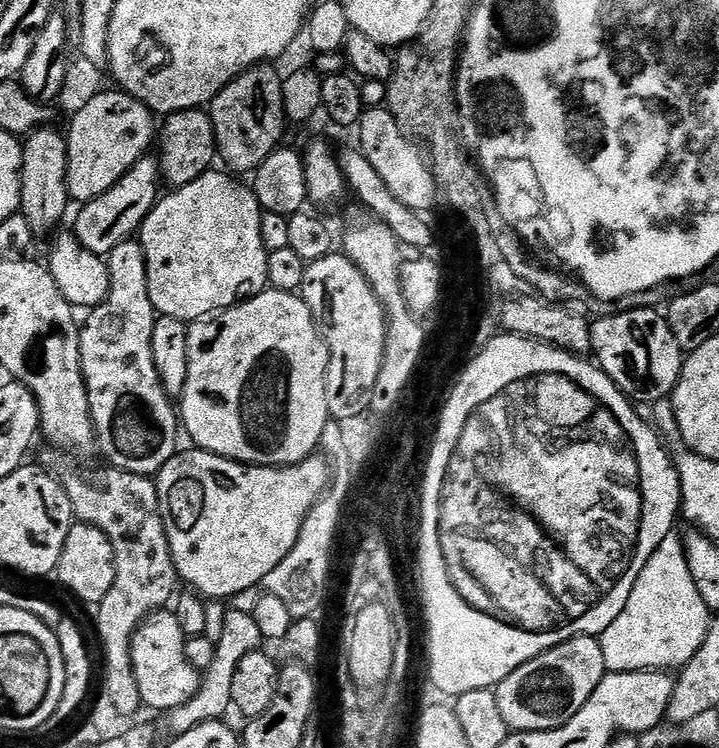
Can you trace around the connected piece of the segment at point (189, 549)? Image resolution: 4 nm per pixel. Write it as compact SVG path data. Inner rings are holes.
M181 451L162 466L155 477L162 522L170 542L170 554L177 577L191 591L216 602L236 596L255 584L264 584L266 577L294 550L298 534L317 500L330 484L330 464L323 455L313 454L301 464L282 468L262 468L258 464L240 464L215 456L212 452Z

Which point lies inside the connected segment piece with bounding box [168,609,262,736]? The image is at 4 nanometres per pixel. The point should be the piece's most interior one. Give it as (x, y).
(239, 635)

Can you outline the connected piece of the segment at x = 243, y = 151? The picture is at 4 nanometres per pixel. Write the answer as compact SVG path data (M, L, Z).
M268 62L247 68L210 101L216 150L219 159L224 159L233 173L255 173L257 166L266 162L268 155L281 147L283 140L280 139L284 136L284 124L286 125L282 102L284 82L281 73L276 73L272 68L275 67Z

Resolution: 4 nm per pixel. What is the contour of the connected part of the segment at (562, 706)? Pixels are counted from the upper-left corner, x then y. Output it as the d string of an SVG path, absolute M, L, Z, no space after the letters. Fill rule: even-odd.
M575 636L565 644L554 646L538 658L518 666L494 691L498 710L506 718L512 732L554 730L565 724L594 694L594 686L602 682L606 669L599 639L595 636Z

